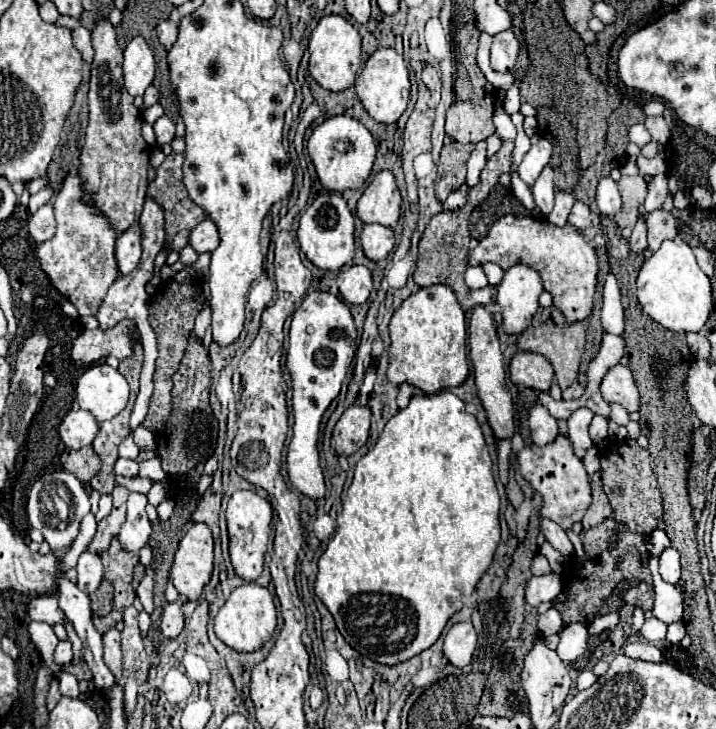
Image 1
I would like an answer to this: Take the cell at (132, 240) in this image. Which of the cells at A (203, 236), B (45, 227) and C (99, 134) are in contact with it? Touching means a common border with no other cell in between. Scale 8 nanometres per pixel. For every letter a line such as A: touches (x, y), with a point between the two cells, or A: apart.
A: apart
B: apart
C: touches (129, 226)

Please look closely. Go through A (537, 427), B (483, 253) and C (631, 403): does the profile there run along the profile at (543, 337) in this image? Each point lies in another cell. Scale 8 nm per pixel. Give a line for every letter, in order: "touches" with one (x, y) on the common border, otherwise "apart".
A: apart
B: touches (564, 316)
C: apart

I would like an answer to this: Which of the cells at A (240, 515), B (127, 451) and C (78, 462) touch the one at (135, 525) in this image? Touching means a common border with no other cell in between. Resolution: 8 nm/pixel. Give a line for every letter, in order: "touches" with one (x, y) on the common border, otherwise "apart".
A: apart
B: apart
C: apart

